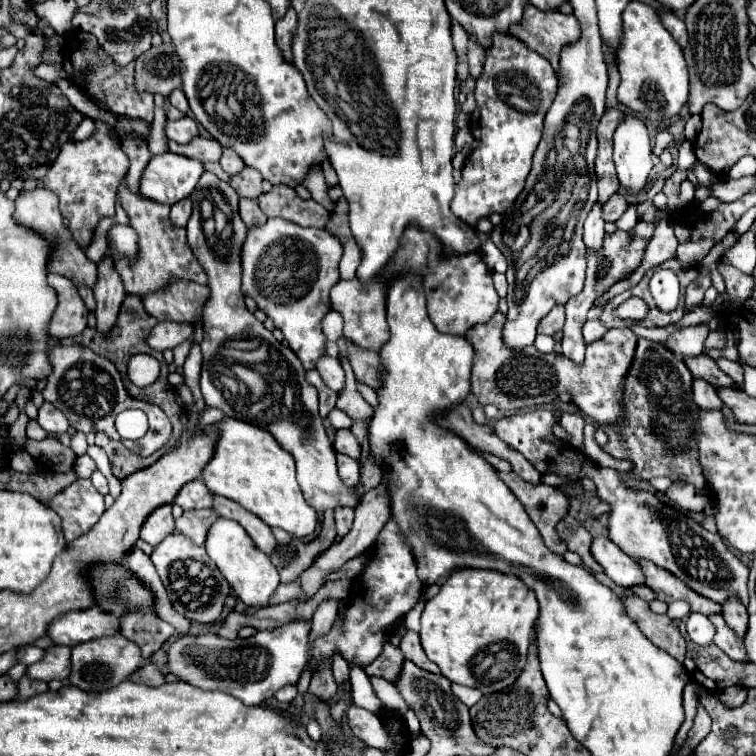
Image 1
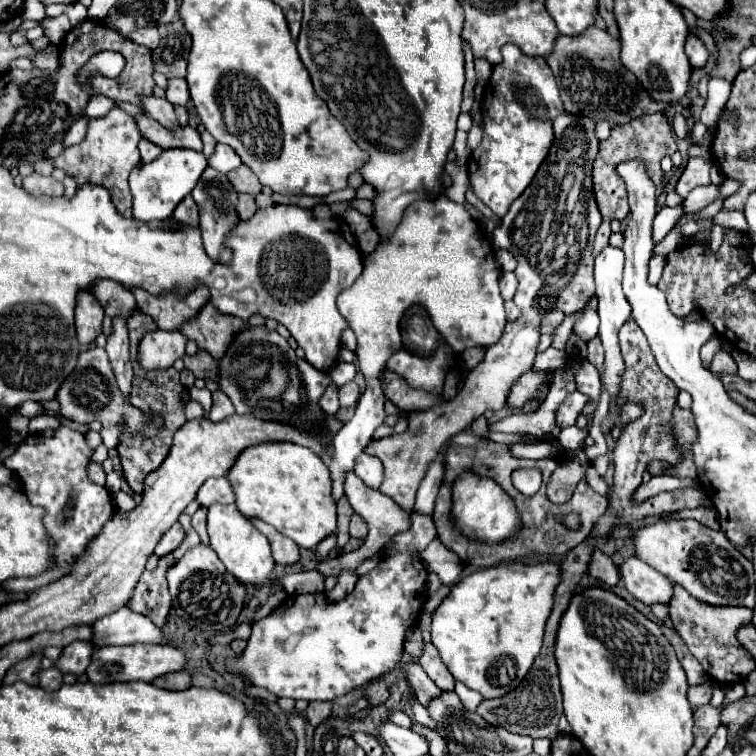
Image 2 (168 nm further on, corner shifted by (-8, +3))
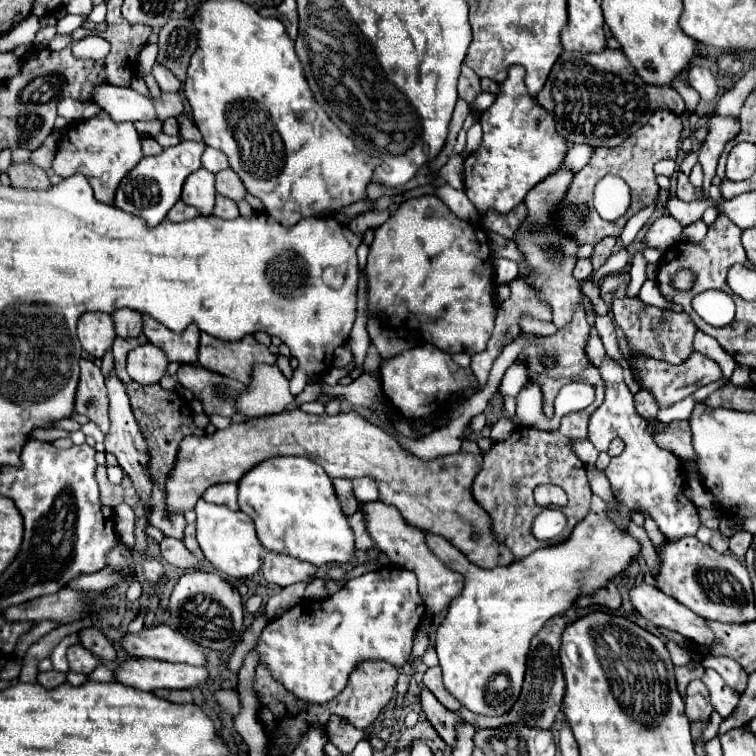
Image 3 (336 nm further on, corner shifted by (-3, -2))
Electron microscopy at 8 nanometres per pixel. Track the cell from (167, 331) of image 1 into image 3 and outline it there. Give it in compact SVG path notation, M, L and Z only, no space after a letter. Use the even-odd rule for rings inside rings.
M141 344L127 356L127 372L139 384L157 384L167 372L167 354L155 344Z

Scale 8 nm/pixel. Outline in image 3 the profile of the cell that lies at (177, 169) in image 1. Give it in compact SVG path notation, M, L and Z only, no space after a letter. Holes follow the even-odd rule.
M181 140L177 146L163 150L159 156L143 158L119 186L115 196L115 206L121 210L135 214L147 222L147 228L155 228L169 212L169 208L181 198L181 188L189 174L201 168L201 154L205 150L203 142L185 142Z

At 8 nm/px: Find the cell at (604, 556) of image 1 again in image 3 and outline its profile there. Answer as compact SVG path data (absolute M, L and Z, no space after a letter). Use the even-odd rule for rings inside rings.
M641 582L629 590L629 598L633 608L651 624L675 630L693 642L713 644L713 636L705 620L695 616L689 608L685 608L659 588Z

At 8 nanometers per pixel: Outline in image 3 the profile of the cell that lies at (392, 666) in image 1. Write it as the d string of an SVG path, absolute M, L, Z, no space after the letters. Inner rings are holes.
M423 686L421 696L419 696L419 702L421 702L421 708L423 708L427 720L437 730L437 734L445 740L445 744L455 744L457 714L443 708L443 704L439 704L439 700L435 700L435 696L431 696L431 692L427 692L427 690L429 688Z

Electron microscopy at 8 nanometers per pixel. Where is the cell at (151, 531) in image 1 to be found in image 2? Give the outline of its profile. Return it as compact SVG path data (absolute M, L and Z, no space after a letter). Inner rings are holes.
M174 523L172 529L170 529L170 531L162 537L162 541L158 543L158 547L156 547L154 553L156 553L158 557L164 557L164 555L172 553L182 541L184 541L184 529L182 529L180 523Z

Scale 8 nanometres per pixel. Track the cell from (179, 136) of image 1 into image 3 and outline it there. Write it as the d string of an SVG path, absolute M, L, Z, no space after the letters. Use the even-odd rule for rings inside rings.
M101 84L93 92L93 102L97 102L101 110L105 110L117 122L157 120L157 112L151 98L141 96L133 88Z

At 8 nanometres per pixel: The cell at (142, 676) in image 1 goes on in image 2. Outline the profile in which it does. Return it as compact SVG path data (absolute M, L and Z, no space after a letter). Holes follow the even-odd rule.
M178 671L178 673L168 673L168 675L154 679L154 685L162 689L170 689L170 691L184 691L192 685L192 679L186 671Z

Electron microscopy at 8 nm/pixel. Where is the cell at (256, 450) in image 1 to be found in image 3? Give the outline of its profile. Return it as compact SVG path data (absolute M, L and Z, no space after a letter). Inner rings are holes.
M303 456L267 458L263 462L259 462L257 466L253 466L249 472L245 472L237 486L239 486L239 508L253 518L253 522L257 526L257 536L267 550L289 554L299 560L311 562L315 566L323 566L323 564L341 566L351 560L353 550L355 550L353 532L351 532L345 516L341 514L341 506L333 492L331 478L313 460L307 460Z

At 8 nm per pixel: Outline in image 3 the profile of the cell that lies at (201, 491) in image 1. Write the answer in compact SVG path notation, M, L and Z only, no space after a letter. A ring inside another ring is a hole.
M233 482L215 484L203 492L203 500L227 506L229 510L239 510L239 506L237 506L237 484L233 484Z

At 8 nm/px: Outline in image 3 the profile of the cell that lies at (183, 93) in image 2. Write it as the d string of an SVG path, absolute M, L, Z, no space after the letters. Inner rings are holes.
M155 62L155 66L153 66L153 78L157 80L161 92L179 92L179 90L181 90L181 82L179 82L167 68L163 68L163 66L157 64L157 62Z

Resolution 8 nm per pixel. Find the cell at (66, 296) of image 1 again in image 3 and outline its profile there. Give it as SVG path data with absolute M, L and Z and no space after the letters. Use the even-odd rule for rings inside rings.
M85 312L77 324L77 336L85 352L95 358L103 358L115 338L111 316L105 312Z

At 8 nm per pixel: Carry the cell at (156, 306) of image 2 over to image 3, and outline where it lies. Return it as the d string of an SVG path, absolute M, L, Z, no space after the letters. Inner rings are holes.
M143 314L143 334L147 340L165 350L169 362L197 364L197 346L199 346L199 328L189 324L181 334L165 328L161 322Z

